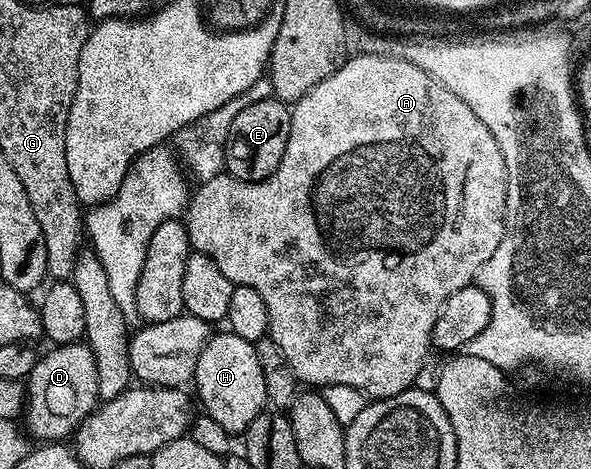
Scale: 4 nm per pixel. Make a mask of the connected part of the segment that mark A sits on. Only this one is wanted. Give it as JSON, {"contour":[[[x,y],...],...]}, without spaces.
{"contour":[[[394,54],[370,55],[352,55],[337,71],[329,74],[329,78],[317,82],[317,86],[313,86],[313,90],[309,90],[309,94],[305,94],[300,100],[295,101],[291,108],[289,142],[285,142],[285,154],[281,158],[277,170],[273,170],[273,174],[269,174],[269,178],[238,180],[232,176],[220,174],[202,181],[198,185],[199,189],[196,192],[194,189],[190,193],[185,209],[185,223],[187,237],[194,251],[213,258],[213,262],[217,262],[221,274],[225,274],[225,278],[229,278],[231,284],[249,286],[253,290],[257,290],[257,294],[261,294],[261,298],[265,298],[265,310],[269,310],[269,338],[273,342],[277,342],[281,354],[285,354],[285,362],[289,362],[289,366],[294,370],[296,380],[307,386],[326,386],[328,384],[353,386],[363,389],[368,397],[382,398],[401,394],[406,388],[412,387],[418,381],[419,374],[424,371],[426,365],[423,363],[427,360],[427,348],[432,347],[431,331],[445,306],[445,302],[450,296],[457,294],[457,290],[468,288],[470,284],[476,283],[481,266],[485,266],[485,262],[489,262],[489,258],[493,258],[493,250],[497,250],[497,246],[501,246],[501,238],[505,234],[505,218],[507,217],[507,171],[505,170],[505,158],[501,158],[501,148],[497,146],[497,140],[493,138],[493,134],[489,134],[489,126],[485,126],[485,122],[481,122],[481,118],[477,118],[477,114],[473,114],[473,110],[469,110],[469,106],[465,106],[465,102],[461,102],[461,98],[457,98],[457,94],[453,94],[453,90],[441,86],[441,82],[437,82],[432,76],[425,74],[425,70],[413,66],[413,62],[405,62],[400,56]]]}

